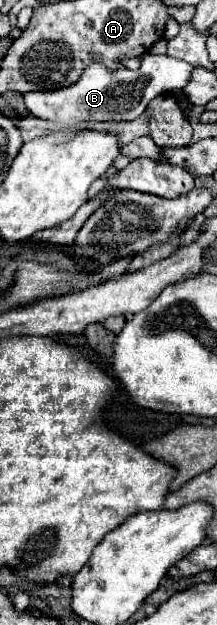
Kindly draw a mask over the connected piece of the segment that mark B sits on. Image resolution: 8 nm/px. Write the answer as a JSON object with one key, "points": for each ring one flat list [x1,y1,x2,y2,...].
{"points":[[146,53,144,67,138,71,122,69,122,71,112,73,112,71,106,71,106,67,90,65,82,73,78,83,58,89,58,91,24,93,24,103,32,115,56,121,62,127,72,127,78,121,88,121,88,119,132,121,146,111,148,103,154,97,174,91,174,89,182,89,188,83,188,79,190,79,190,63,184,63,184,61,168,57,168,55]]}

